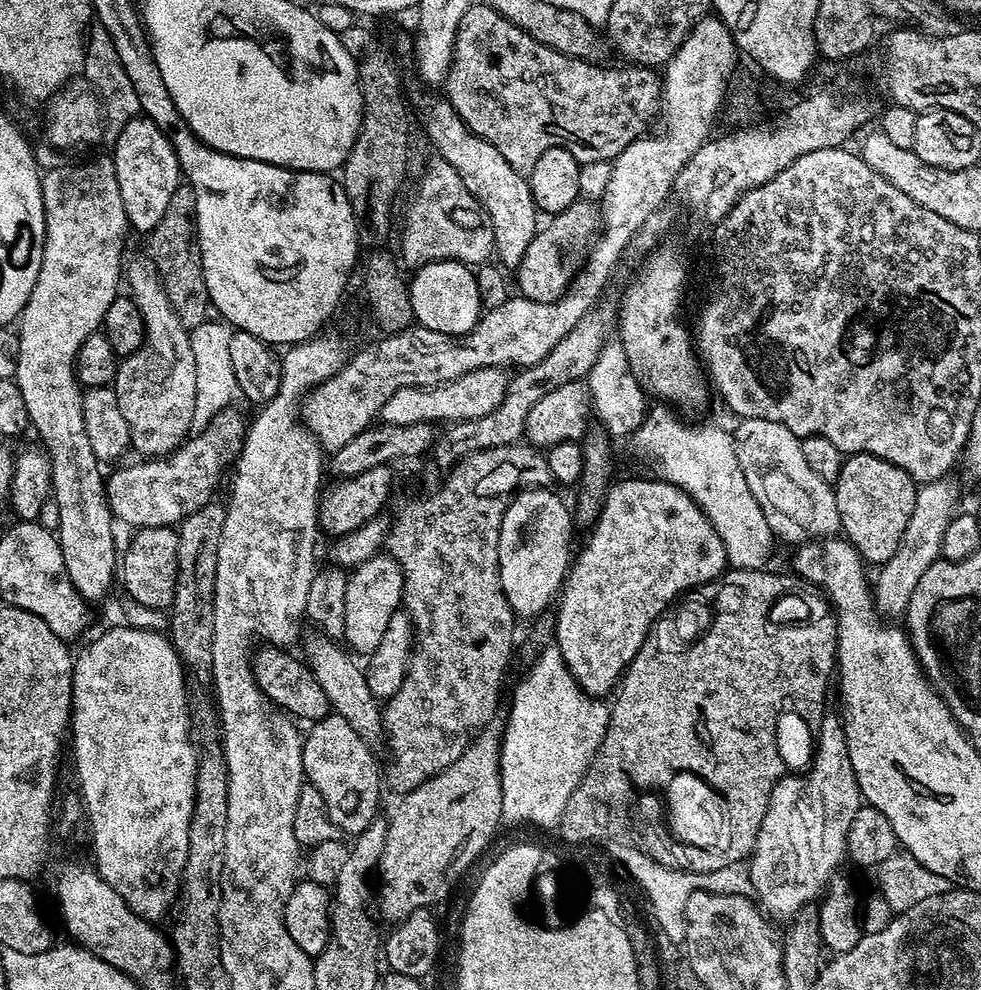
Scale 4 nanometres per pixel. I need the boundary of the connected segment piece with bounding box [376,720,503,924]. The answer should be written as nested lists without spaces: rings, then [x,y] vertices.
[[[491,721],[471,739],[458,762],[401,797],[402,802],[388,820],[386,846],[383,847],[378,869],[376,904],[383,921],[400,923],[418,909],[433,907],[432,904],[444,899],[455,886],[456,880],[477,860],[493,838],[503,821],[500,770],[502,740],[503,723]]]

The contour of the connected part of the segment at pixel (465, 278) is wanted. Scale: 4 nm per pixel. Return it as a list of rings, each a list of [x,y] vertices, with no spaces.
[[[439,260],[424,264],[415,269],[407,281],[409,302],[412,307],[412,315],[415,323],[422,328],[429,328],[442,334],[451,336],[464,336],[480,321],[482,307],[479,302],[478,286],[476,285],[476,273],[469,265],[460,264],[457,260]]]

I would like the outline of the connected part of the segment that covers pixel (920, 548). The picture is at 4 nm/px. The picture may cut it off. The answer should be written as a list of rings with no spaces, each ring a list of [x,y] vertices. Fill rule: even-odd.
[[[952,478],[935,480],[929,484],[921,484],[916,490],[914,514],[910,514],[910,522],[906,522],[906,534],[902,534],[902,542],[898,542],[898,550],[894,550],[894,558],[879,565],[880,572],[874,576],[874,603],[881,617],[903,617],[908,610],[910,594],[914,594],[918,582],[926,574],[926,570],[935,560],[941,559],[940,547],[942,534],[946,534],[946,526],[950,526],[952,517],[957,515],[956,503],[960,500],[960,488]]]

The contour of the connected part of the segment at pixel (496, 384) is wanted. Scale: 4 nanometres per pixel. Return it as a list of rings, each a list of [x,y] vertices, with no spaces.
[[[479,368],[470,370],[462,374],[457,380],[451,380],[445,384],[438,384],[434,388],[403,388],[394,390],[390,398],[382,406],[379,419],[384,424],[394,426],[410,426],[412,423],[439,422],[438,420],[448,420],[447,422],[471,422],[490,414],[502,402],[502,398],[508,389],[509,373],[504,368]]]

